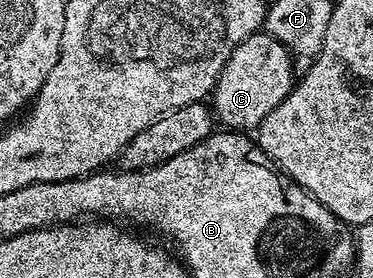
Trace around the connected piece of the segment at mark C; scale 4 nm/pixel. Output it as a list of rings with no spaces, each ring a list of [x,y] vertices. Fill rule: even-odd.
[[[259,31],[248,35],[244,43],[232,51],[224,63],[214,85],[212,94],[212,112],[219,122],[222,121],[230,131],[254,131],[259,123],[280,103],[294,88],[296,74],[294,58],[272,35]]]

